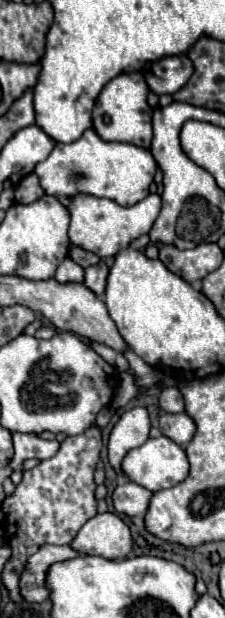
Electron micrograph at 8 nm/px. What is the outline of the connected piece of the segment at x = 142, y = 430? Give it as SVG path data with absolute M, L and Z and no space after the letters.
M138 406L120 416L108 440L108 458L118 476L126 476L122 472L122 460L126 452L142 446L148 440L148 432L150 432L150 418L146 408Z

